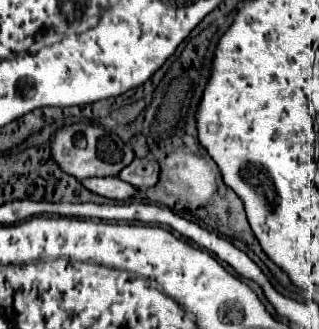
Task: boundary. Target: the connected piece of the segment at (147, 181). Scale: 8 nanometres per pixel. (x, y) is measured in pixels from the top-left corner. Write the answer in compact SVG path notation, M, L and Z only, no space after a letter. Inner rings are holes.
M144 156L144 158L134 158L130 166L118 172L118 178L132 184L134 188L150 188L158 182L160 166L154 160L154 156Z

